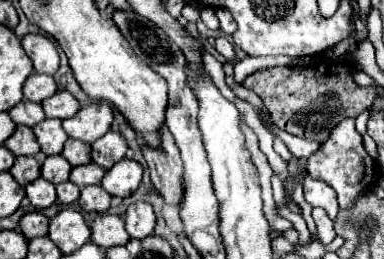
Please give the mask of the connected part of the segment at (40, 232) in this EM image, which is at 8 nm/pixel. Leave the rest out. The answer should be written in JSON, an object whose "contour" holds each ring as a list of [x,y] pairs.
{"contour":[[[29,212],[19,220],[19,230],[27,240],[33,240],[37,236],[47,236],[49,220],[43,212]]]}

